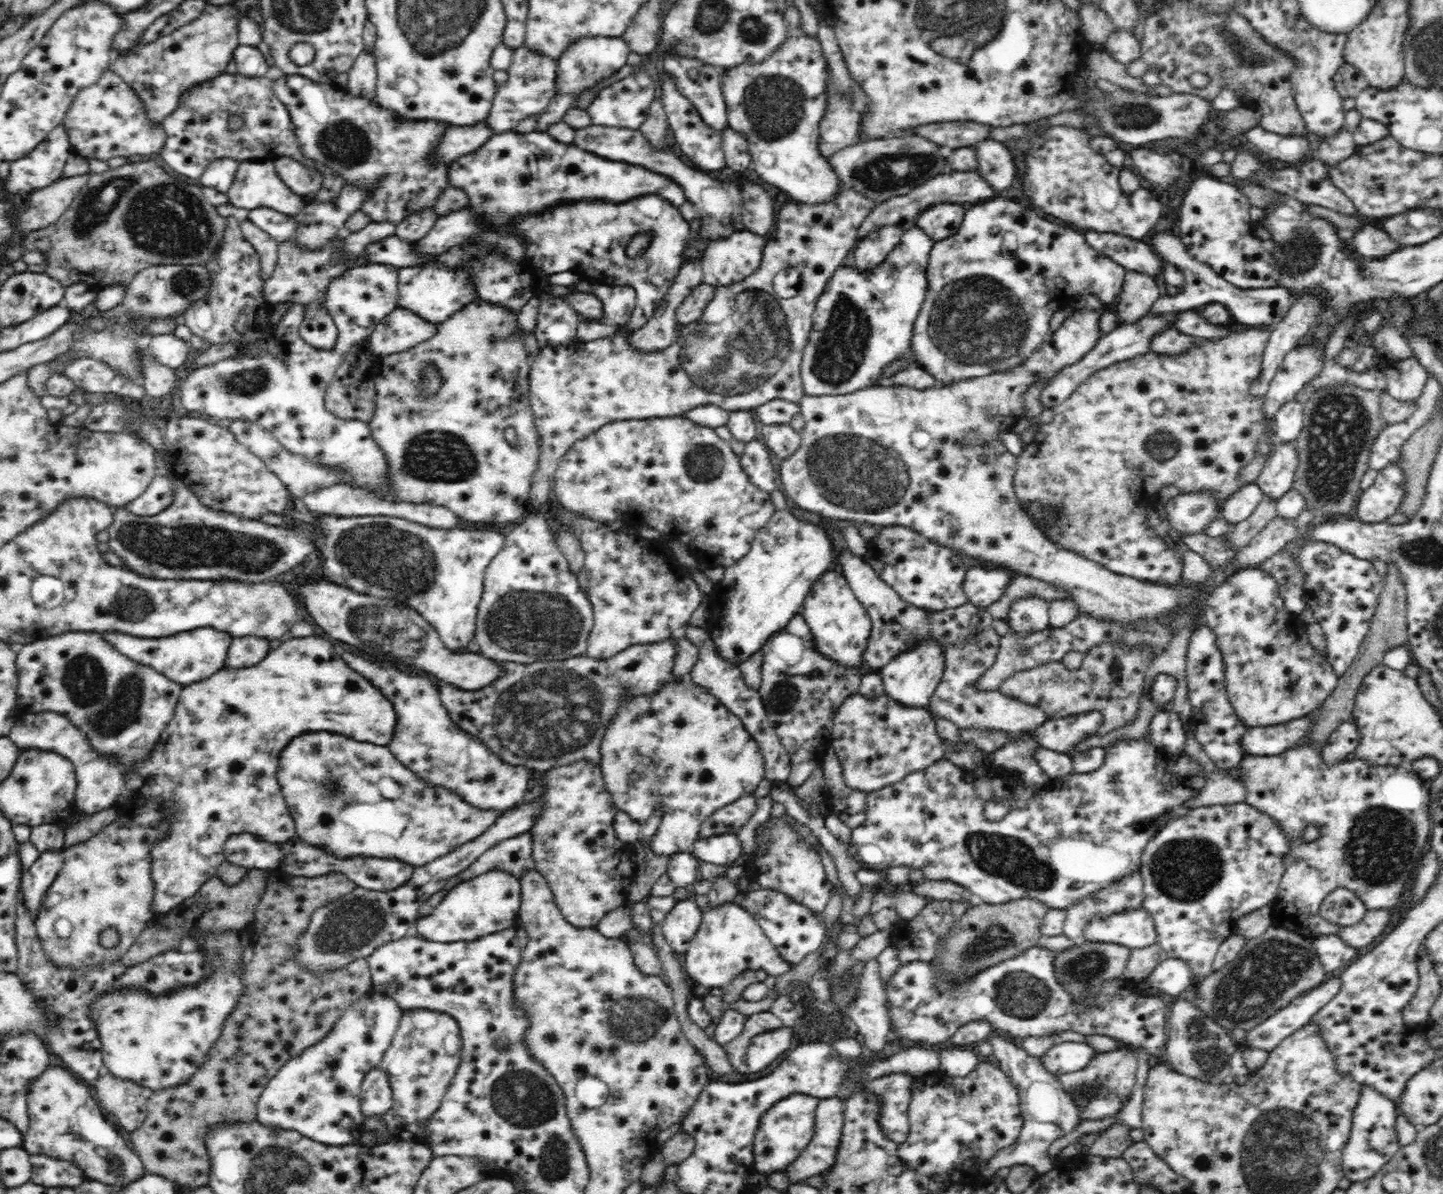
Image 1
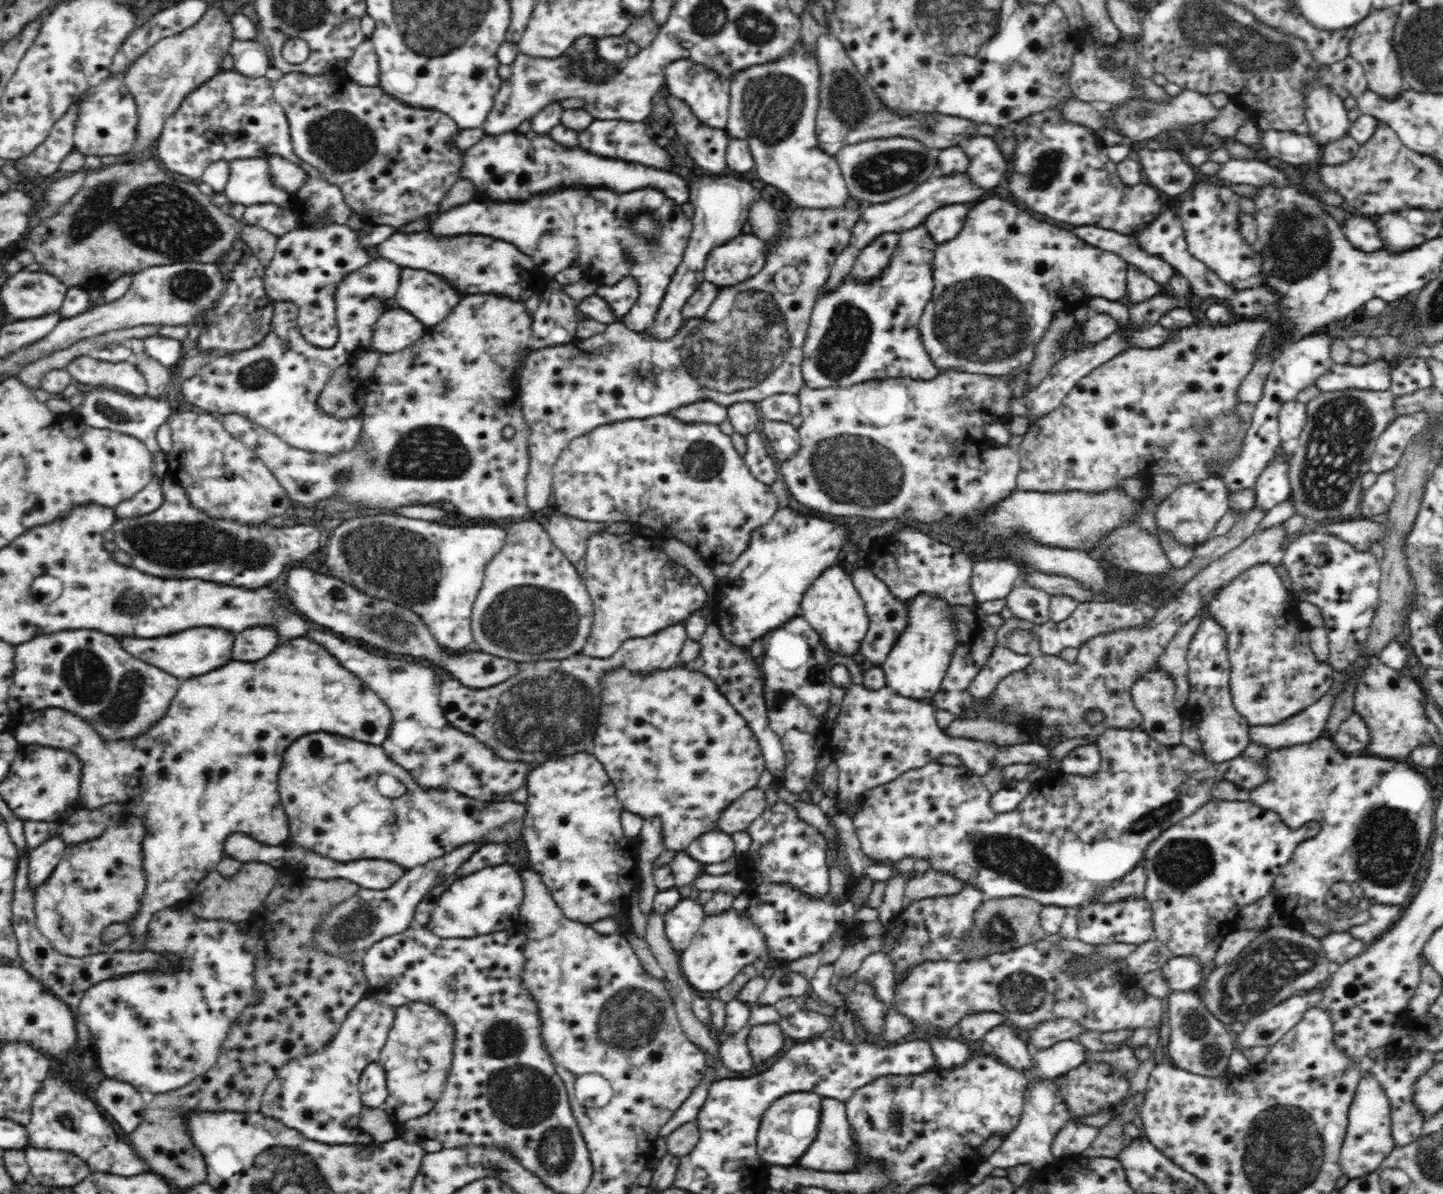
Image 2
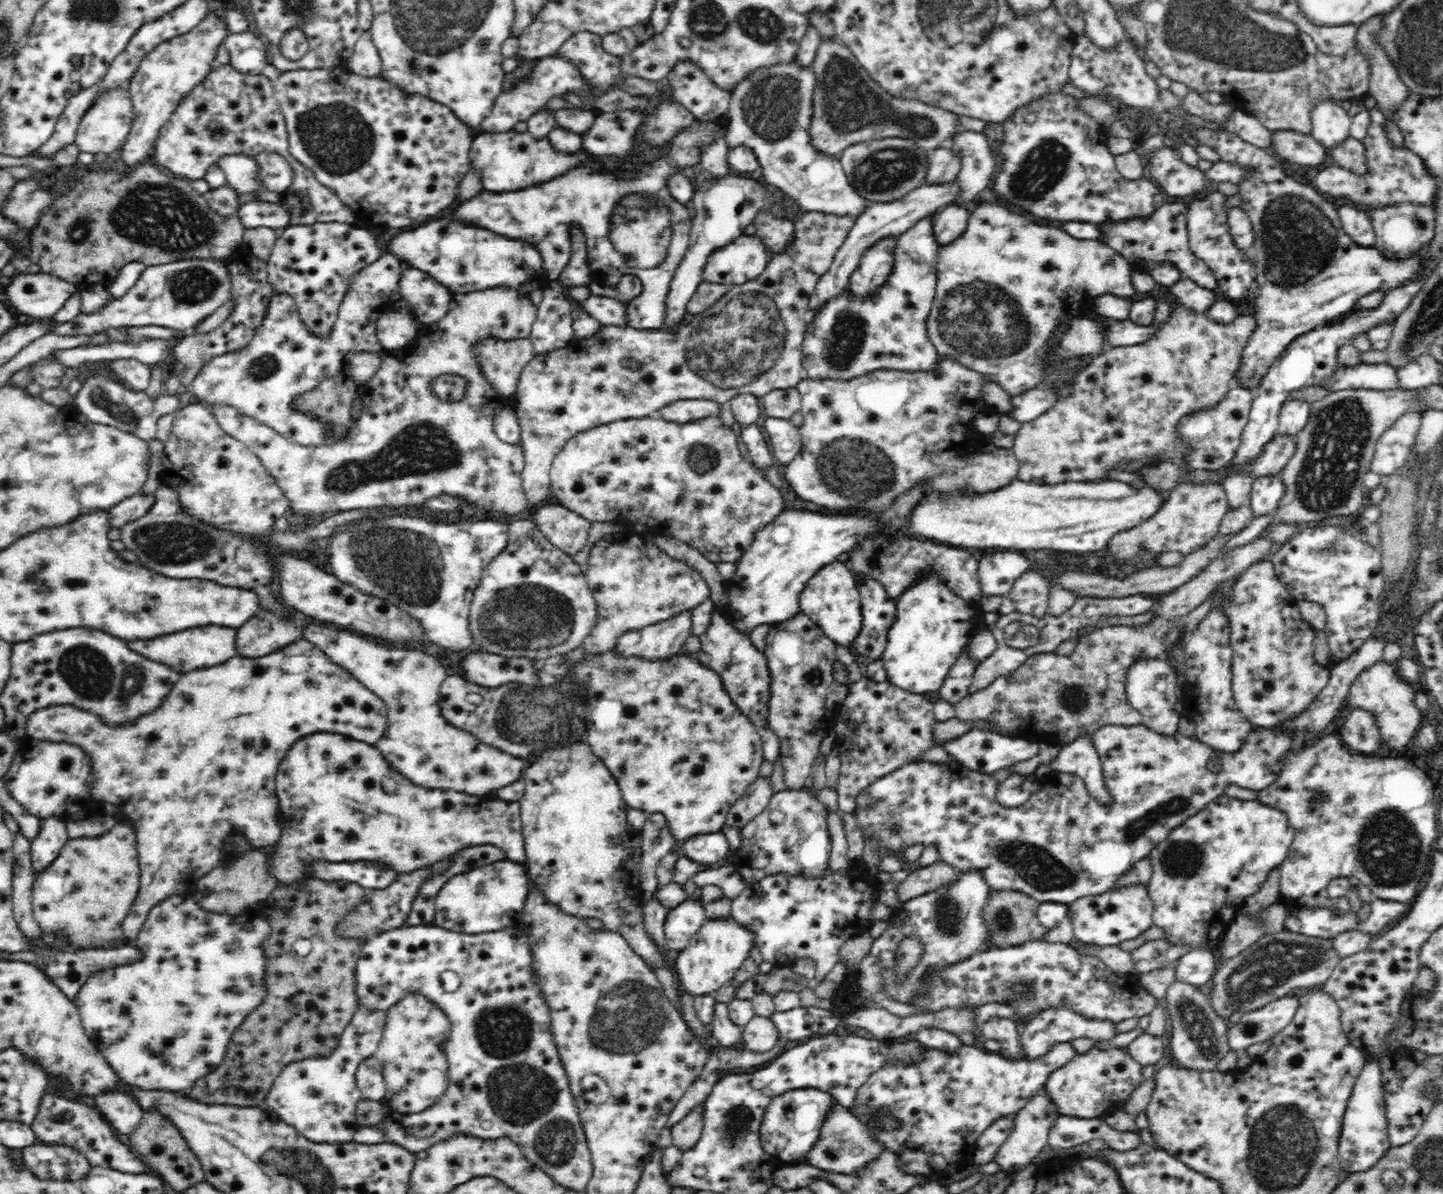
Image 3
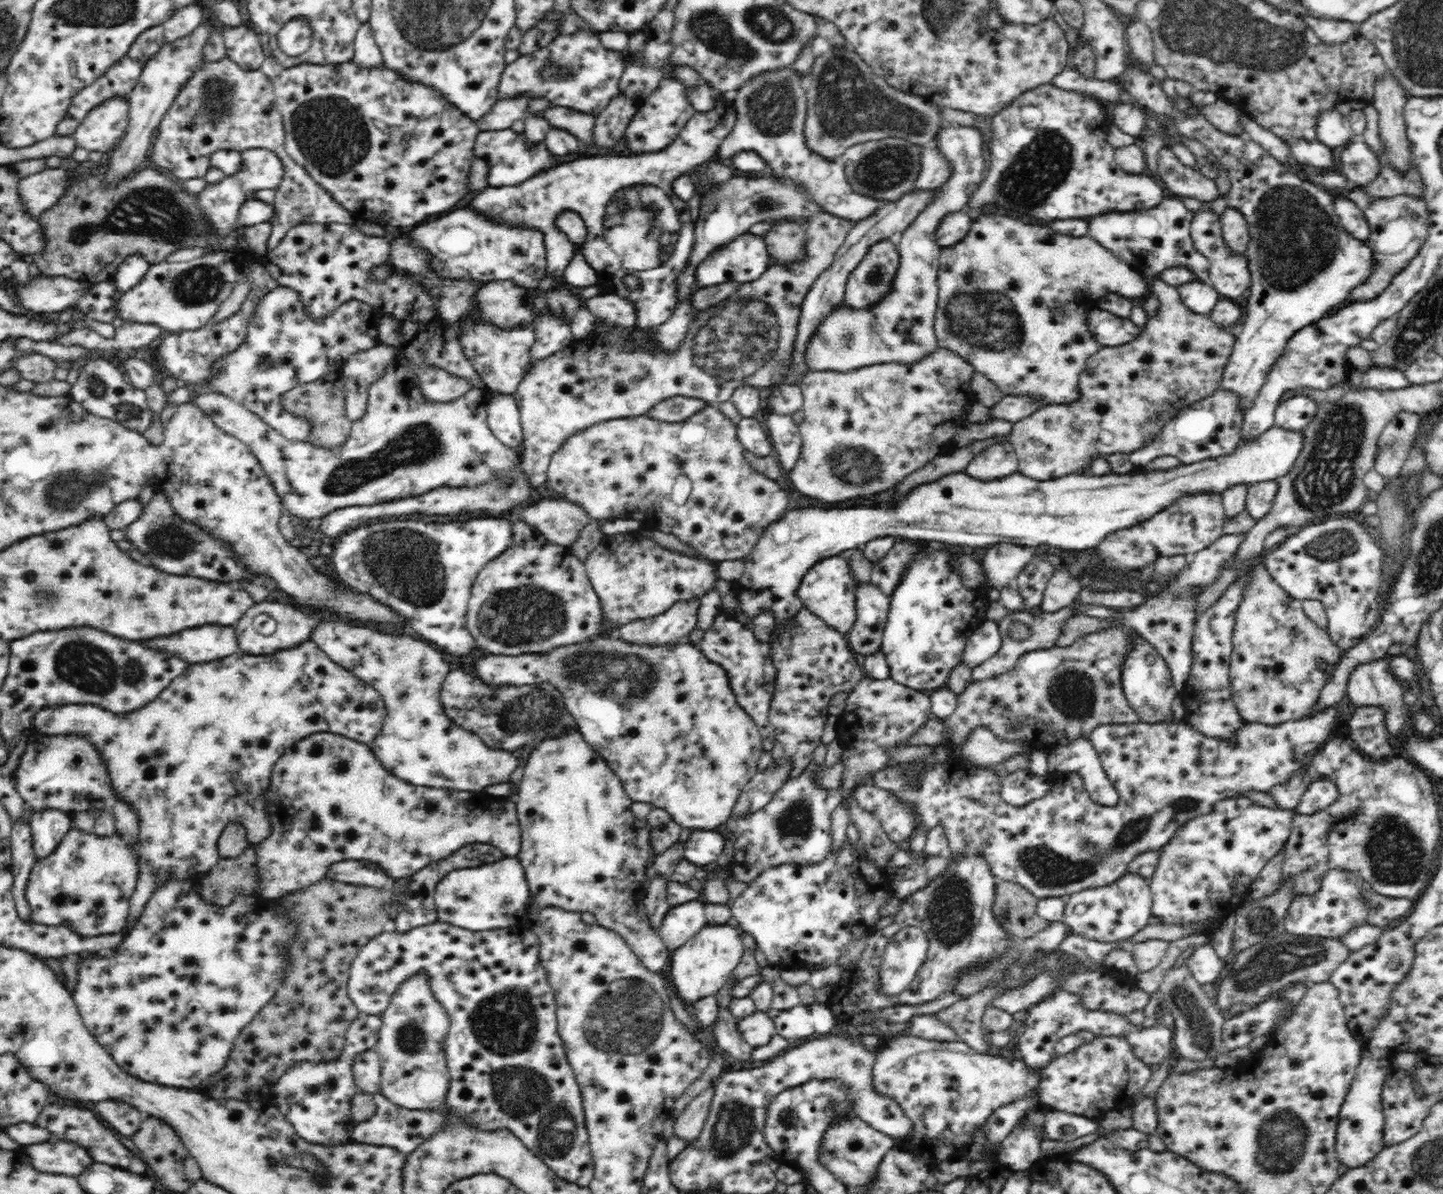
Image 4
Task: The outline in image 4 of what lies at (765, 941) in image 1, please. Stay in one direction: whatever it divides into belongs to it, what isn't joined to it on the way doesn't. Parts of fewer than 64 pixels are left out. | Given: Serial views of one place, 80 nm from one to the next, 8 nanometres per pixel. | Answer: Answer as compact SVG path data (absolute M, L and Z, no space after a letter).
M706 925L702 927L686 944L673 951L672 982L678 990L677 996L686 1002L712 996L730 982L732 971L738 966L744 954L744 932L735 925Z

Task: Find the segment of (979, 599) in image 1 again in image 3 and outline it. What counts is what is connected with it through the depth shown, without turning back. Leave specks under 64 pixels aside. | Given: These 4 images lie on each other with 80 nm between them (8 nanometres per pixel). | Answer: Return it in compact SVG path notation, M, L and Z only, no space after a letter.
M996 552L978 562L978 585L982 596L1008 595L1015 580L1030 571L1030 559L1018 552Z

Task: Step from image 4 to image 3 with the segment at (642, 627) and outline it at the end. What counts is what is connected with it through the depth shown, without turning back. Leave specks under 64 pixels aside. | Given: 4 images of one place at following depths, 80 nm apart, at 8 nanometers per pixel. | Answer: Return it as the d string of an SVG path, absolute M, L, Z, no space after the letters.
M682 611L642 630L626 632L618 638L614 654L619 658L640 658L645 662L670 660L680 655L683 645L692 638L690 626L690 611Z

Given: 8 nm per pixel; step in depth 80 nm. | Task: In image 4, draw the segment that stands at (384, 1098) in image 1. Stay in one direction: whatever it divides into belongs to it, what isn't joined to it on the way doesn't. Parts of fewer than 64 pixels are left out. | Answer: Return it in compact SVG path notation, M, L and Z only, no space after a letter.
M367 1050L354 1059L353 1077L360 1092L380 1093L381 1062L374 1050Z

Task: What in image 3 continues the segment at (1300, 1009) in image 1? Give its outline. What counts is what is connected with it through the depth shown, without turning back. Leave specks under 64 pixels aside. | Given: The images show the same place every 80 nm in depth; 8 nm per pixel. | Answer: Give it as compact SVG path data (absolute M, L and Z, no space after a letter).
M1293 995L1243 1014L1238 1025L1228 1025L1227 1044L1232 1051L1236 1051L1272 1040L1293 1021L1298 1007L1299 999Z

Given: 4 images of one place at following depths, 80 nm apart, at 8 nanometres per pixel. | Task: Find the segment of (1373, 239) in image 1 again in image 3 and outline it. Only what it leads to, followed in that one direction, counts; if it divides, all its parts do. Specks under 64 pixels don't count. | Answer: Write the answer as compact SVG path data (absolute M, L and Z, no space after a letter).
M1340 206L1337 209L1341 227L1344 233L1363 247L1375 246L1374 227L1371 226L1371 219L1366 210L1352 206Z

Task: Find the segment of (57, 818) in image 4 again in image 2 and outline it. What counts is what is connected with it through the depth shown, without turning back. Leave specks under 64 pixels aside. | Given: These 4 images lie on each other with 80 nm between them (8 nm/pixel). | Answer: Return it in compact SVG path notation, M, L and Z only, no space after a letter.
M52 833L47 841L30 850L28 866L28 885L32 893L54 872L55 866L68 851L68 845L61 835Z

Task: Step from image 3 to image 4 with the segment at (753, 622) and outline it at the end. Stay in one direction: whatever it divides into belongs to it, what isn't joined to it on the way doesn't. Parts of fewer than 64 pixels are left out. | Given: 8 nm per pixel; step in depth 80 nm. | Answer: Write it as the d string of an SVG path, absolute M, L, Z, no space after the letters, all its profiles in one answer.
M1274 425L1254 440L1242 440L1238 448L1230 455L1219 455L1218 458L1203 459L1197 463L1180 464L1167 471L1152 471L1152 474L1134 474L1132 476L1109 475L1062 475L1060 478L1038 481L1020 471L1000 480L980 482L958 472L940 478L938 482L918 486L900 500L894 508L888 504L860 506L860 508L802 508L790 510L782 514L782 518L771 522L750 554L746 554L742 576L732 582L732 588L739 600L738 609L747 622L763 613L770 613L778 621L793 618L802 608L798 596L799 583L807 573L822 559L841 552L865 545L874 538L882 538L884 534L902 536L902 540L936 540L936 543L970 546L970 548L991 547L998 543L1015 543L1018 546L1032 548L1061 548L1062 550L1088 550L1098 546L1098 543L1117 530L1152 518L1161 510L1168 508L1182 496L1192 496L1193 493L1222 493L1236 485L1254 485L1265 481L1276 481L1293 469L1294 462L1301 454L1305 445L1305 436L1301 431L1291 431Z

